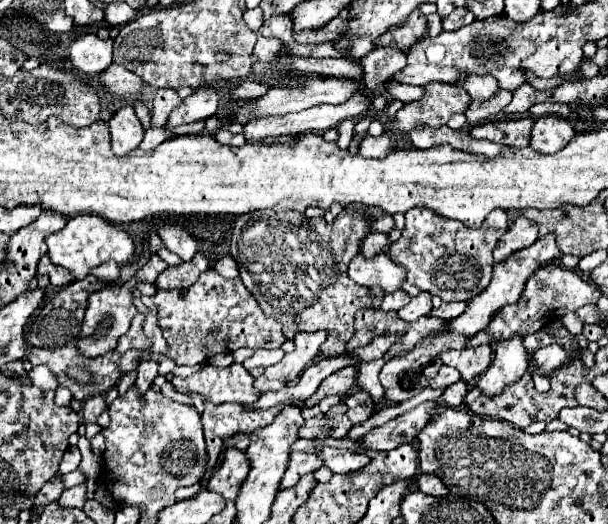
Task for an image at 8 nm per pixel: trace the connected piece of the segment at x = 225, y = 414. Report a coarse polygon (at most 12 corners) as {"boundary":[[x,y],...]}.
{"boundary":[[206,402],[202,430],[206,472],[216,466],[222,438],[268,426],[286,402],[268,410]]}

